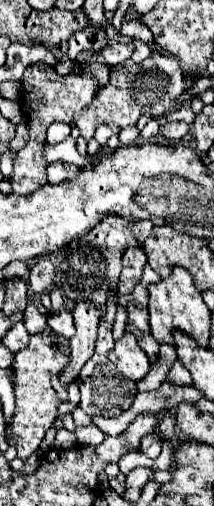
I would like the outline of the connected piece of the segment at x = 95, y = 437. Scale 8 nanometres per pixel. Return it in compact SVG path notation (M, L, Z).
M90 424L90 426L76 426L76 438L78 438L80 444L98 446L104 440L104 432L98 426L94 426L94 424Z

